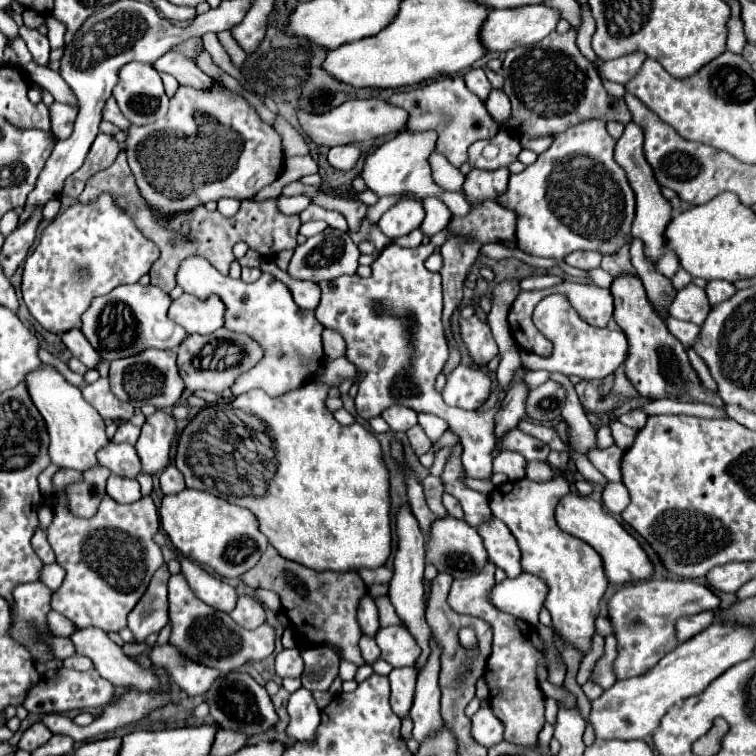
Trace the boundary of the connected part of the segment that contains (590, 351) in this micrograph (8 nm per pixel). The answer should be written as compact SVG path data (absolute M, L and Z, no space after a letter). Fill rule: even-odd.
M552 294L536 306L534 324L554 344L554 352L550 358L524 354L522 364L528 370L540 368L548 372L562 372L566 376L574 374L584 380L594 380L594 378L604 378L608 374L614 374L616 368L628 356L628 338L622 330L588 326L588 323L582 322L582 318L578 318L576 310L572 310L572 306L568 306L566 298L562 298L560 294Z

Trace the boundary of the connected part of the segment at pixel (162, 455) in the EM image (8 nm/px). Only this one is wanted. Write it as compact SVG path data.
M156 410L150 418L146 418L140 434L140 442L136 442L136 452L142 464L140 474L154 476L156 472L162 472L168 464L168 454L172 446L176 426L174 418L168 412Z

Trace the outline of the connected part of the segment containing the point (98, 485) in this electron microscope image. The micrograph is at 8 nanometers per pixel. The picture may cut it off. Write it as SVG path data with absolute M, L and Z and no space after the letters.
M94 466L82 472L82 480L64 488L66 506L74 516L92 518L106 494L106 480L110 472L104 466Z

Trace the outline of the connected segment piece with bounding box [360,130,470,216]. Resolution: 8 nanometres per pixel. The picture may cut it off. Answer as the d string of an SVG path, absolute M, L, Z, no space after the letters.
M408 130L400 132L398 136L394 136L392 140L386 140L384 144L380 144L366 160L364 160L364 170L360 174L360 178L364 180L364 184L368 186L368 190L372 190L378 198L382 196L396 196L396 194L408 194L410 198L422 200L422 198L438 198L442 200L448 210L456 216L466 216L470 210L468 200L464 198L462 192L452 194L442 190L430 174L430 164L428 164L428 156L434 150L436 144L436 132L424 132L424 134L412 134Z

